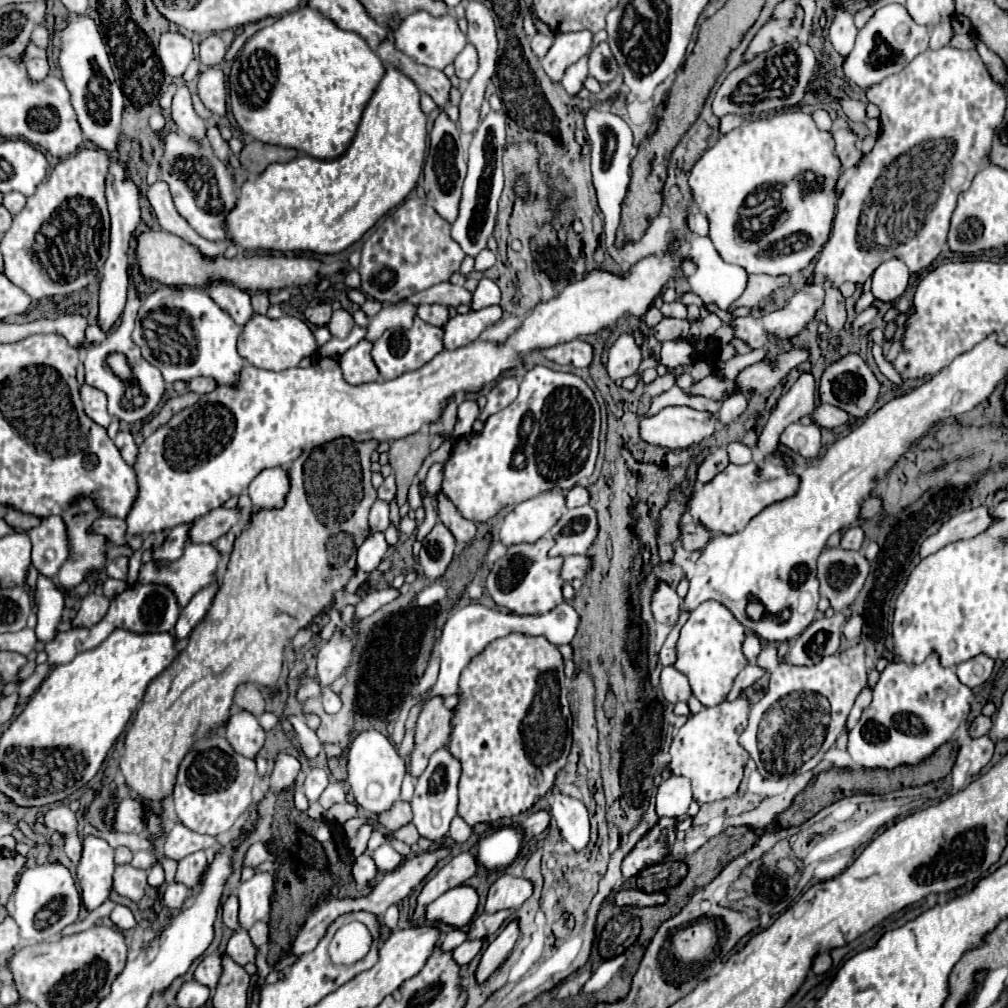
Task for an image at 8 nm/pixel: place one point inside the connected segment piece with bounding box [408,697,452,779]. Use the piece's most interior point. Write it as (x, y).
(432, 730)

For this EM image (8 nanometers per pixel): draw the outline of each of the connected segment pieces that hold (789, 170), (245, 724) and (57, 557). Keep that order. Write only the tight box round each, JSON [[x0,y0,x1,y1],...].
[[690,108,842,275],[226,709,264,757],[28,517,68,579]]

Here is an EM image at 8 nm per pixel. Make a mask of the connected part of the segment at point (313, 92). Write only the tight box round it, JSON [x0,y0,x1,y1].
[228,7,384,159]

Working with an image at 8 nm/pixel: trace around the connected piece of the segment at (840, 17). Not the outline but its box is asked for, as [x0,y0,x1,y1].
[830,5,858,57]

